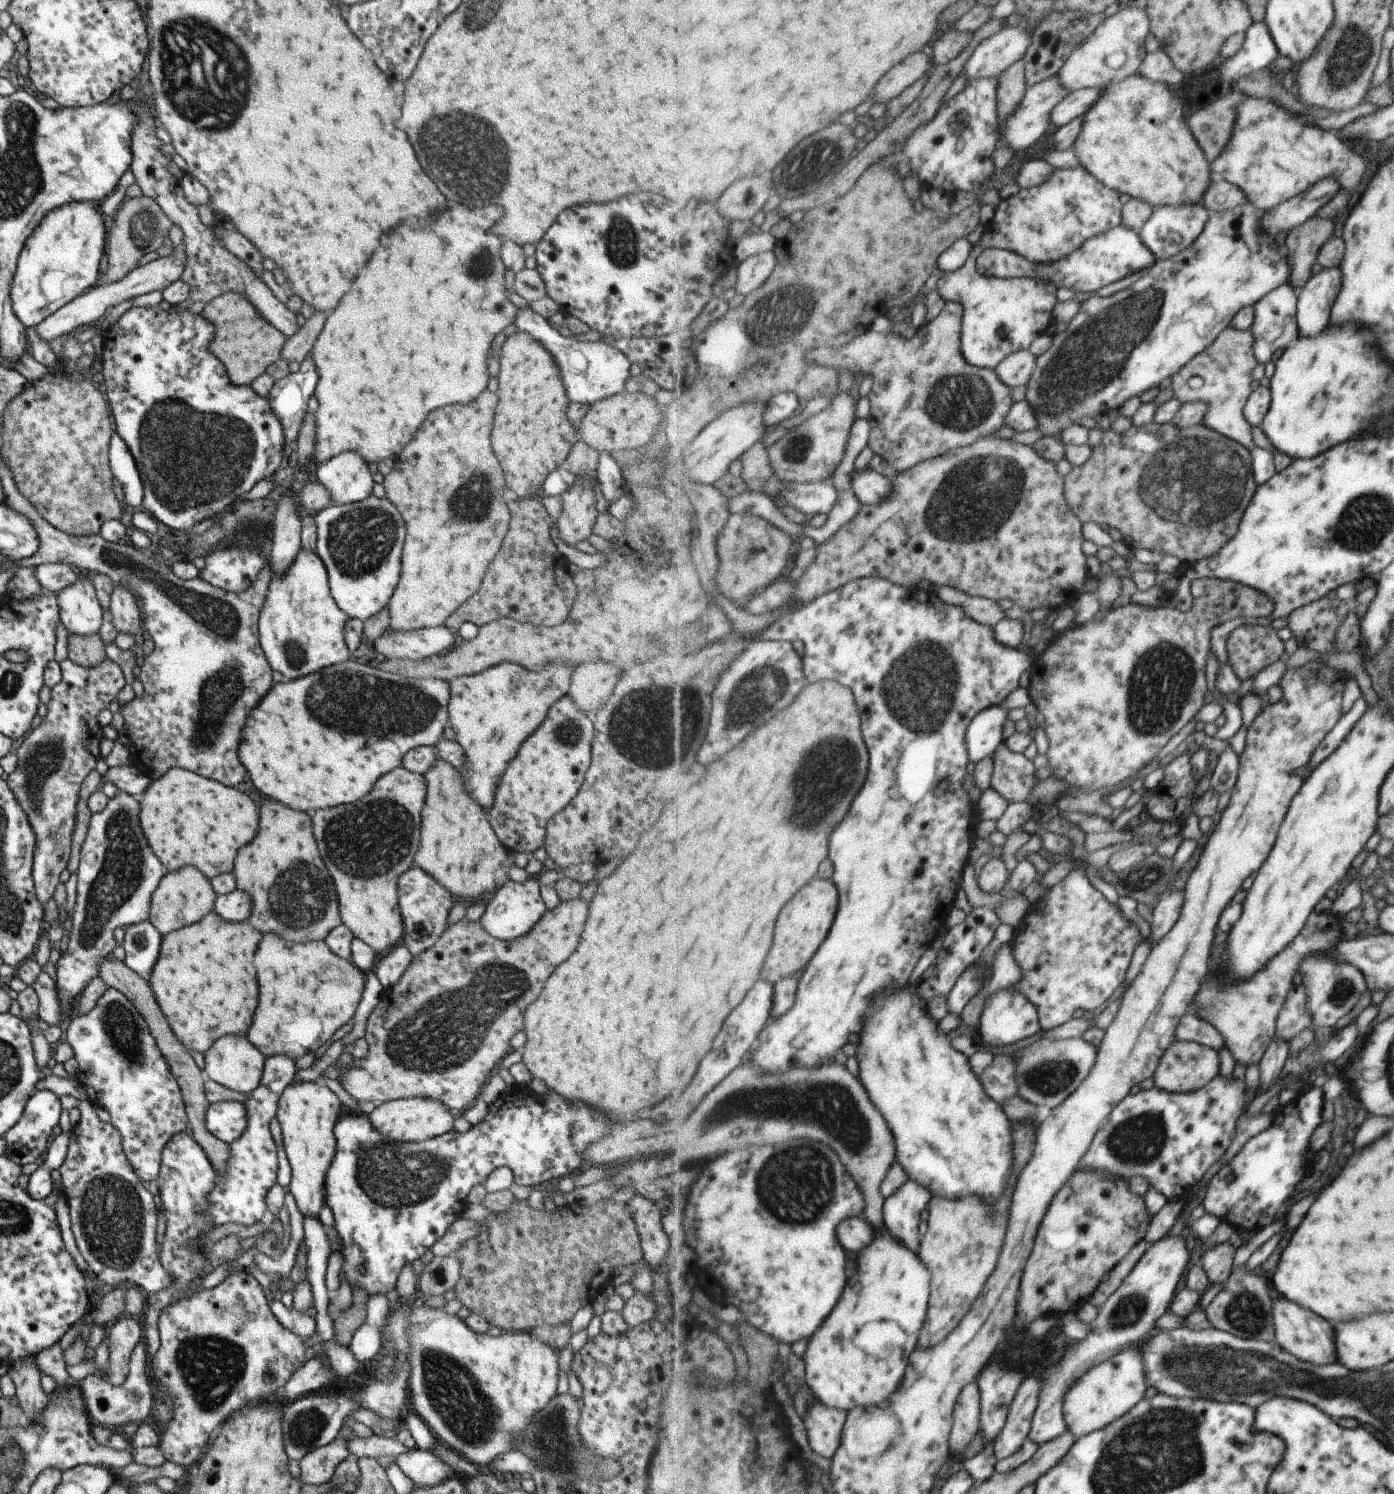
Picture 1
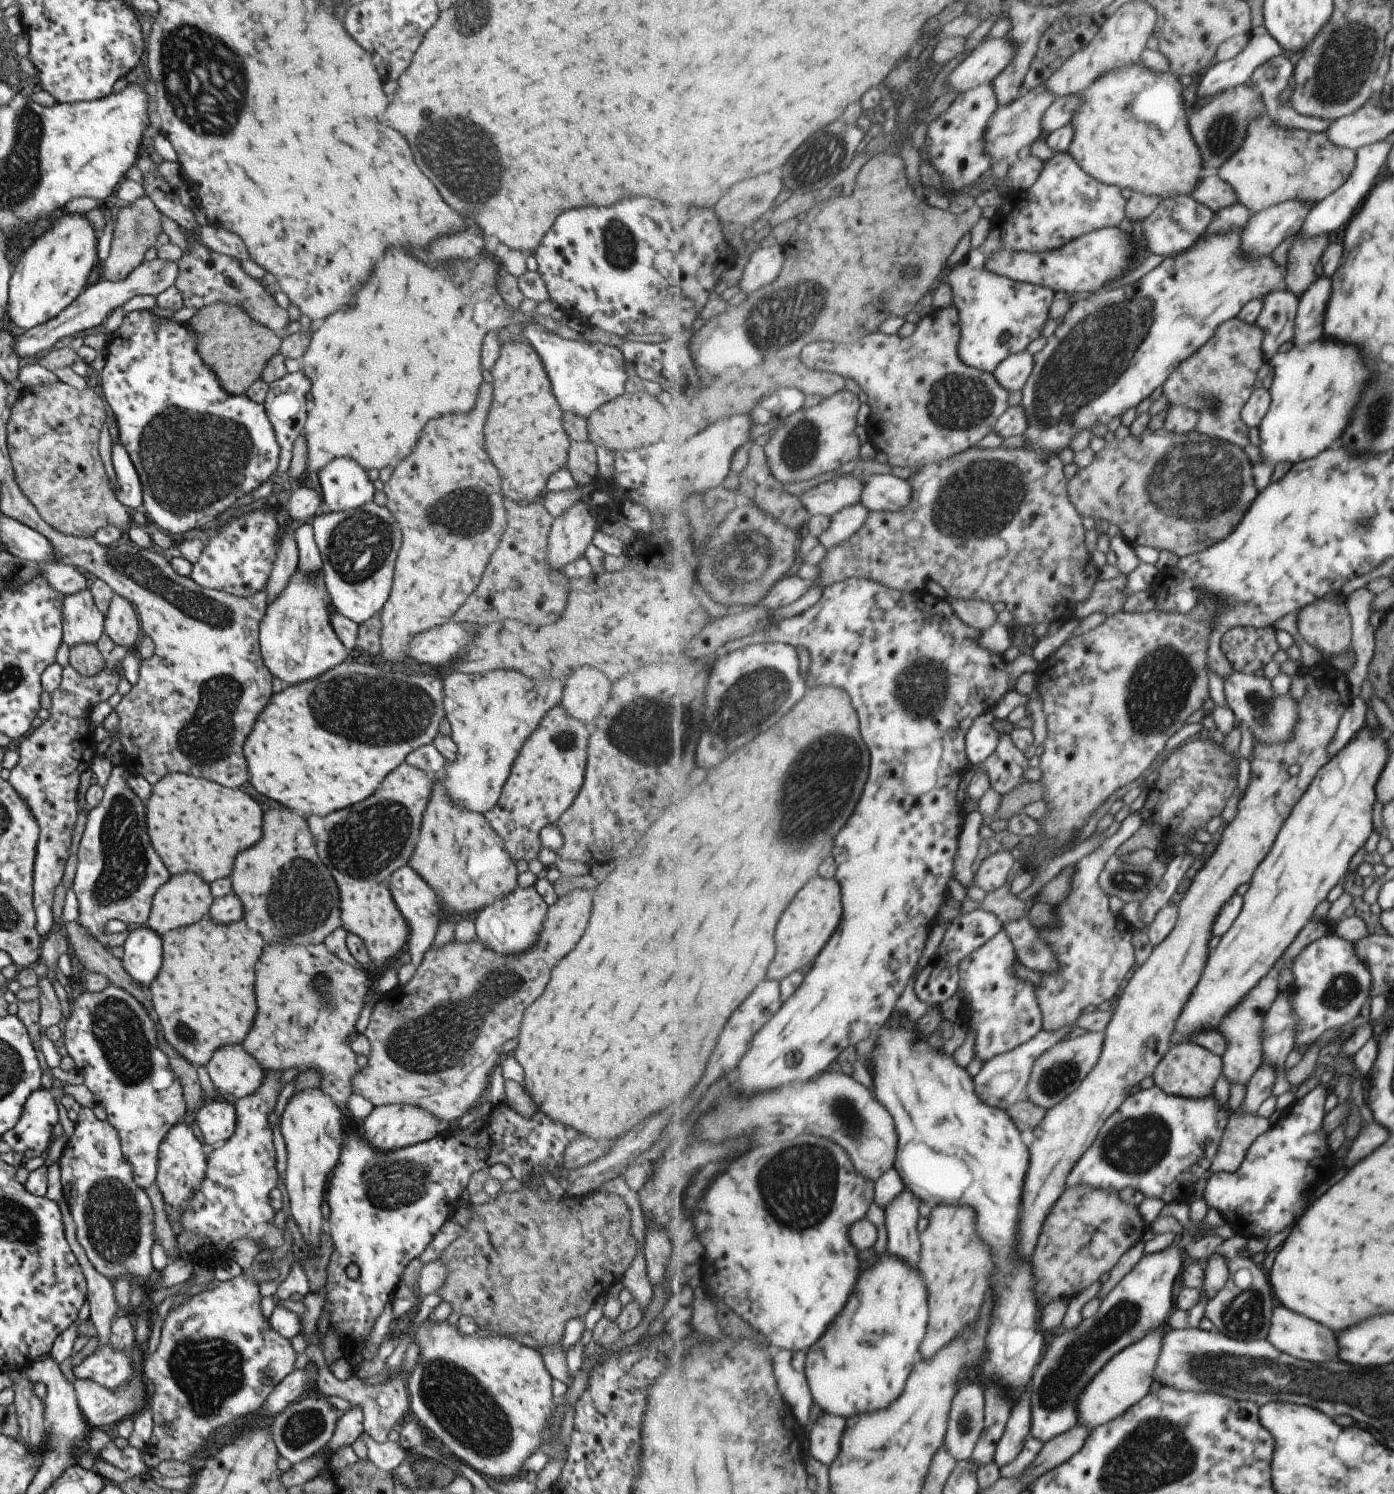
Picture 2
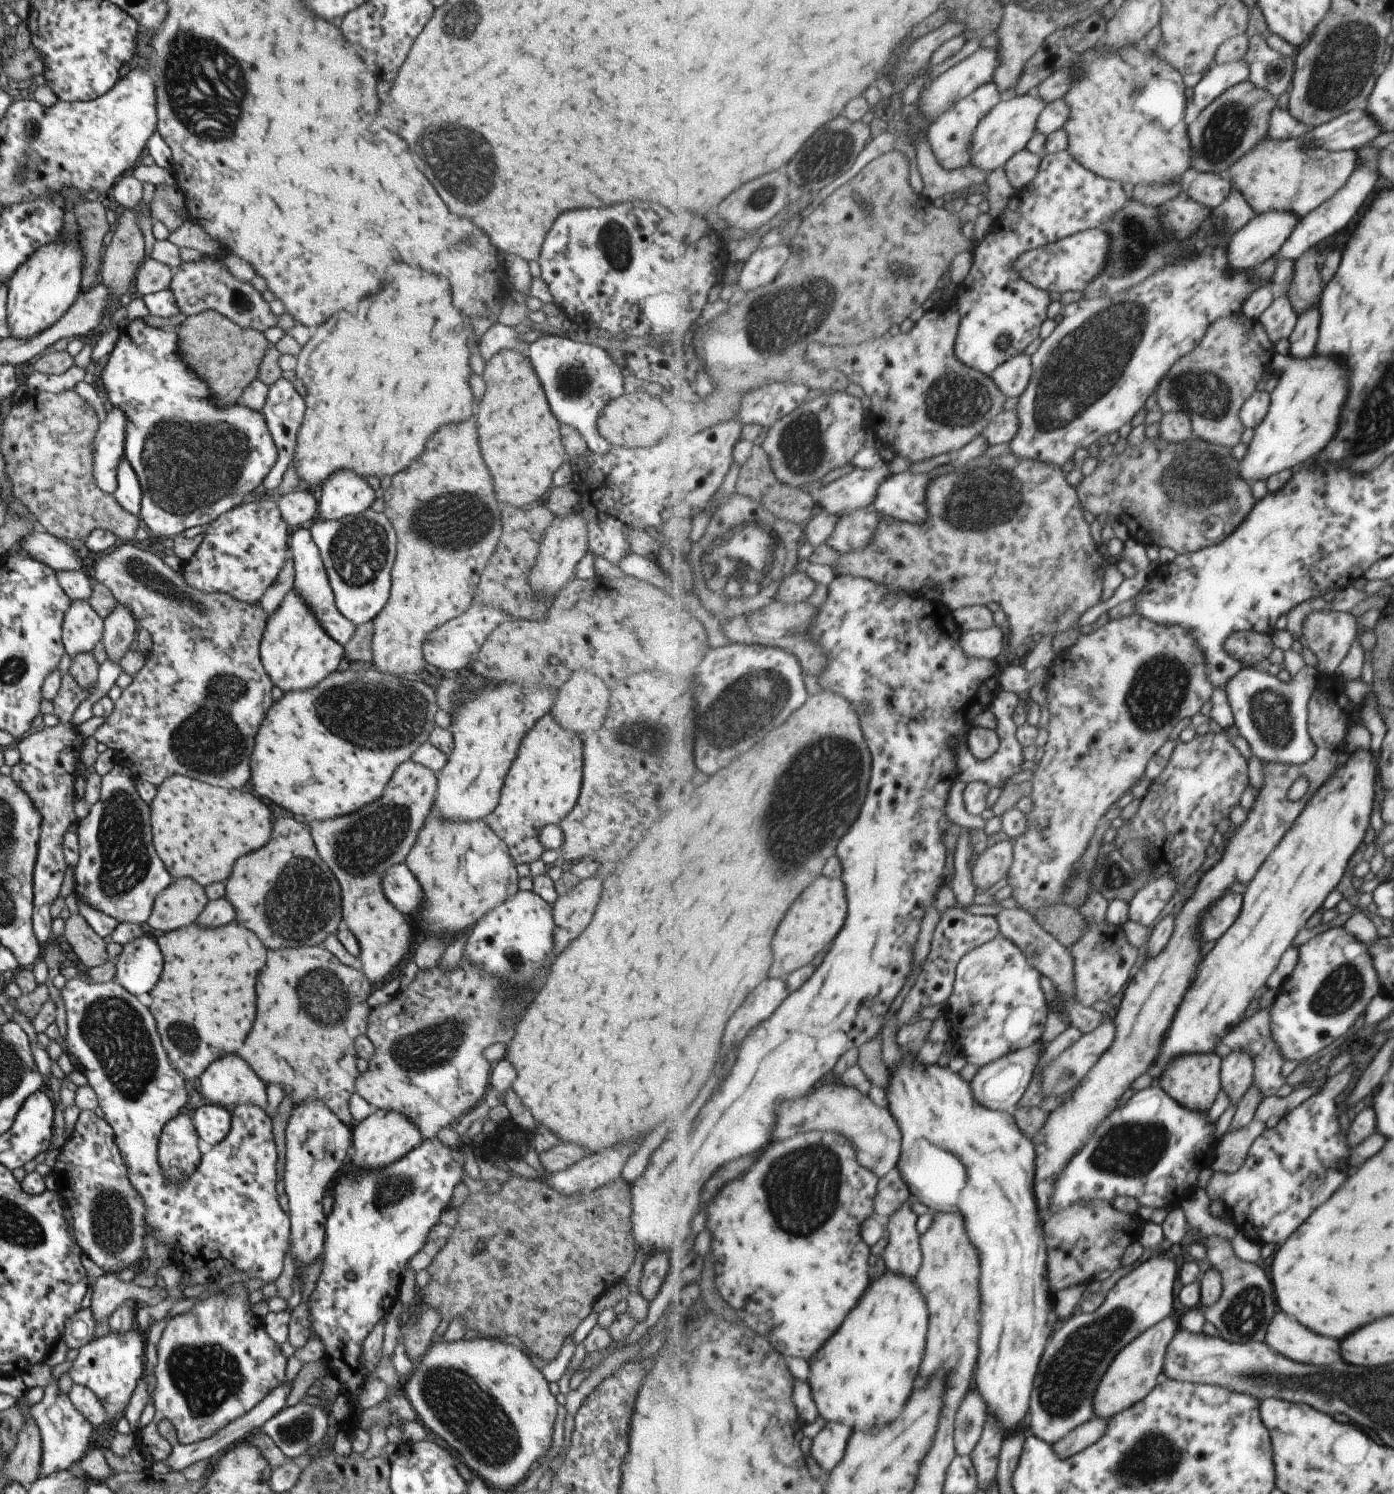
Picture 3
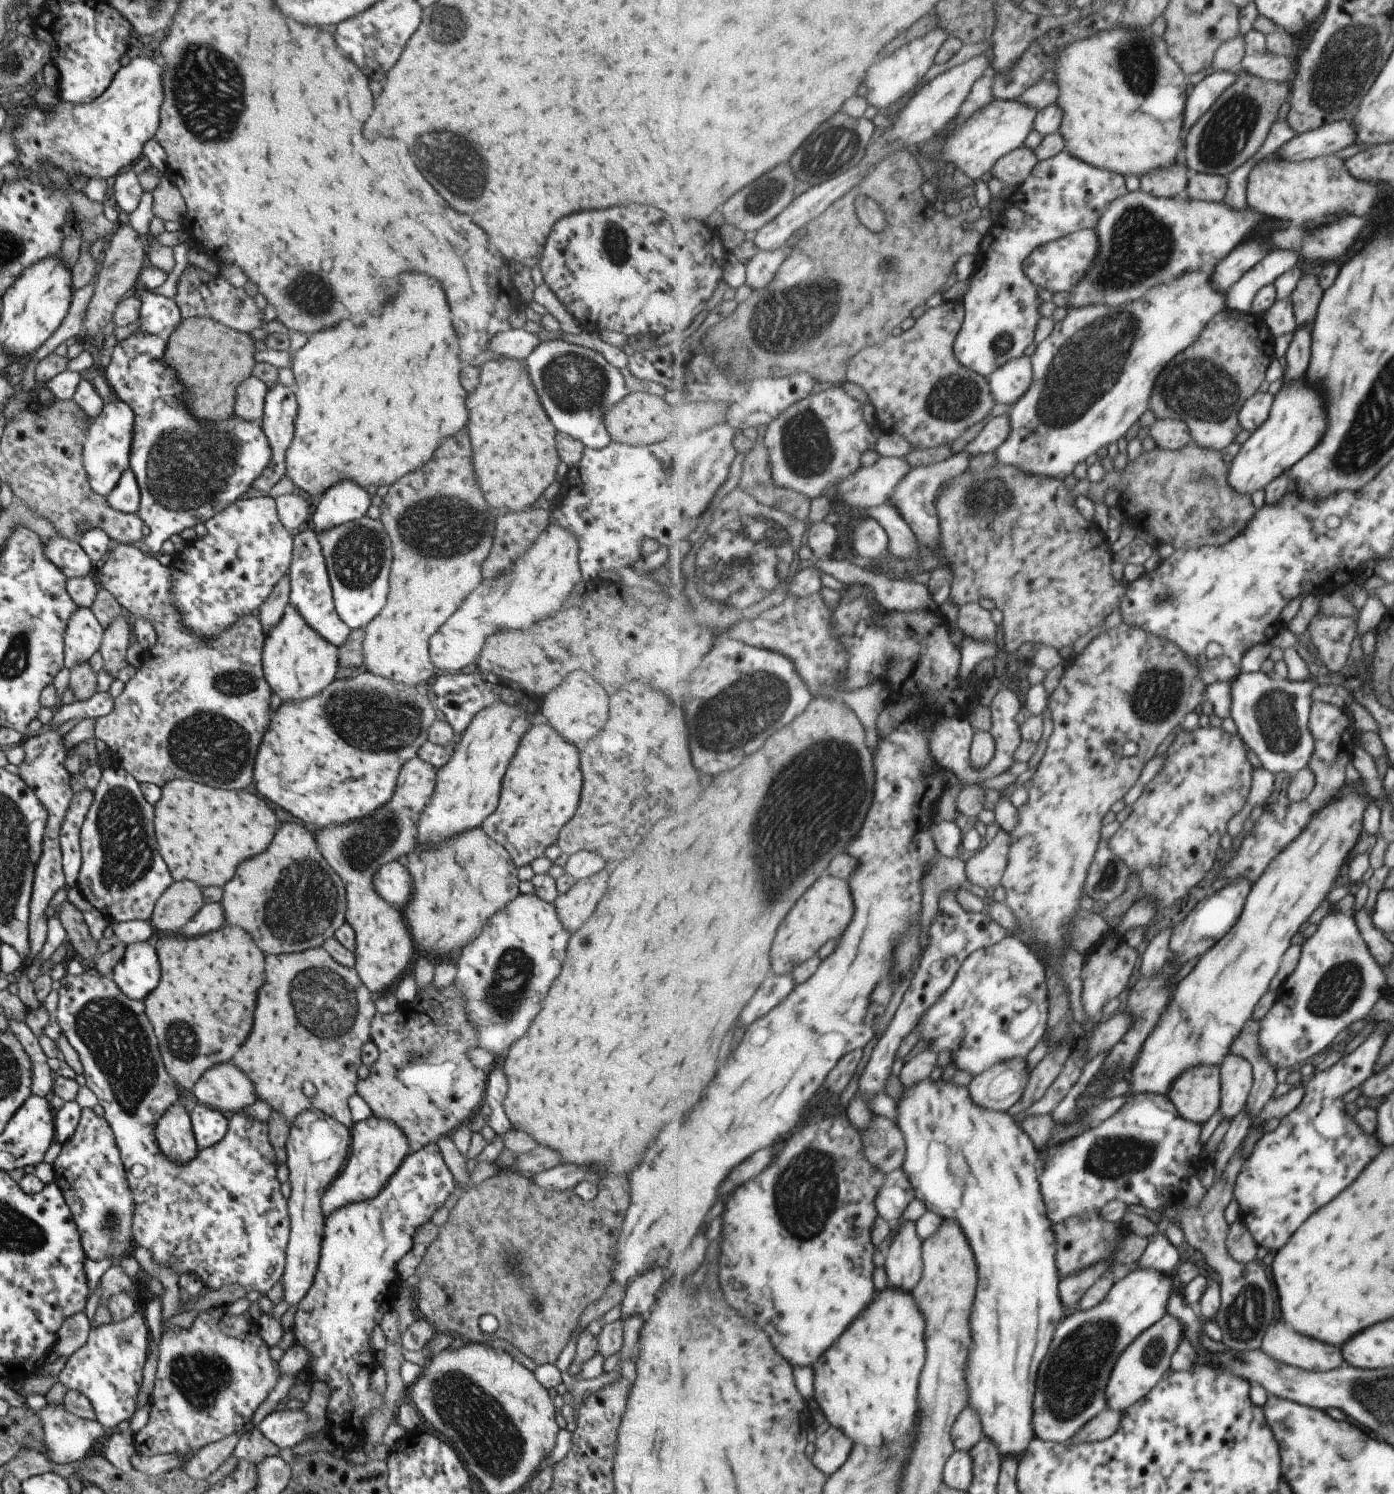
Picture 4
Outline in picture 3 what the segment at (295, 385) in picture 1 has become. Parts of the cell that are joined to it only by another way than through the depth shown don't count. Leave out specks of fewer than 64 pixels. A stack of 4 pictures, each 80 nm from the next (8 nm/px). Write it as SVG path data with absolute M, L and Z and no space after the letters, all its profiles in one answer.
M283 375L268 386L268 391L266 392L266 397L260 411L264 416L267 430L278 452L277 460L273 463L273 466L262 480L262 484L267 490L273 490L273 488L280 485L283 473L287 470L293 458L296 434L304 415L304 400L299 393L295 391L293 384L289 381L287 376Z

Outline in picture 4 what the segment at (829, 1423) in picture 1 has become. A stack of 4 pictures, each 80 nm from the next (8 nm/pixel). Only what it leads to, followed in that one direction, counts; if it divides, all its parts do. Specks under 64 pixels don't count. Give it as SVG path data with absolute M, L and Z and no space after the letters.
M835 1426L816 1437L814 1446L812 1461L828 1476L836 1473L847 1462L851 1452L849 1436Z

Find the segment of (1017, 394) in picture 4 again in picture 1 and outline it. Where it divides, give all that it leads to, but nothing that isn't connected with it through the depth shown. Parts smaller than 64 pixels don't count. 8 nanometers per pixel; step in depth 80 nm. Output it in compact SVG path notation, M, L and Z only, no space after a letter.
M1023 349L1011 354L1000 366L997 366L996 374L1006 386L1013 389L1017 386L1026 386L1031 381L1037 365L1037 357L1033 352Z

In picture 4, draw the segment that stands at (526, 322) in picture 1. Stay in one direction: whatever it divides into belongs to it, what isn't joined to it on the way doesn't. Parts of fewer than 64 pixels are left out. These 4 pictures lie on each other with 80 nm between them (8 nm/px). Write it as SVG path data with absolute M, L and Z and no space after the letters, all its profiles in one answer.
M557 339L537 343L523 363L556 432L568 434L590 449L600 449L611 442L602 423L603 413L628 393L618 368L607 363L599 352L562 344Z

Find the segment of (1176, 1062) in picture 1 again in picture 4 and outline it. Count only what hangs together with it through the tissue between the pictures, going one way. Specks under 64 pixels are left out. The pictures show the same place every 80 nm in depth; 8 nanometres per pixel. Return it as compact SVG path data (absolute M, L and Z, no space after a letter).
M1201 1065L1173 1082L1171 1099L1187 1120L1204 1124L1222 1104L1220 1066Z

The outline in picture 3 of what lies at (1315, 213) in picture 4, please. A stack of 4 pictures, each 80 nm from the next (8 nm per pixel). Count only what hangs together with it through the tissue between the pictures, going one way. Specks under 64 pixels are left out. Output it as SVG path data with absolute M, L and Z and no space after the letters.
M1305 135L1287 140L1267 136L1235 166L1229 167L1228 178L1247 199L1255 215L1282 210L1297 213L1301 220L1335 196L1354 169L1356 160L1354 150L1333 152L1317 143L1308 143Z

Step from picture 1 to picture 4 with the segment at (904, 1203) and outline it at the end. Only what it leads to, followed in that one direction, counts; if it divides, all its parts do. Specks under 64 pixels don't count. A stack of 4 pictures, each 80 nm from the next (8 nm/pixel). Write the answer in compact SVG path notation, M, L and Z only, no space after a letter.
M901 1221L898 1231L892 1239L889 1246L888 1255L886 1256L887 1272L889 1272L889 1284L897 1288L912 1290L920 1283L924 1273L924 1260L922 1251L923 1239L919 1236L916 1229L915 1221Z

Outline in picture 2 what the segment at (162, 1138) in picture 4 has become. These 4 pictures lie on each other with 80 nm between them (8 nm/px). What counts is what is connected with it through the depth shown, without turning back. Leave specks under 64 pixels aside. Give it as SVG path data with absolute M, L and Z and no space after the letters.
M183 1122L173 1124L163 1134L163 1140L161 1140L157 1150L155 1186L157 1186L161 1192L161 1197L163 1197L167 1221L170 1223L175 1236L179 1234L177 1218L181 1218L179 1216L181 1210L185 1210L185 1206L189 1206L189 1198L193 1196L193 1192L199 1188L201 1180L205 1178L205 1162L206 1156L203 1154L203 1150L201 1150L200 1141L195 1138L191 1128Z

